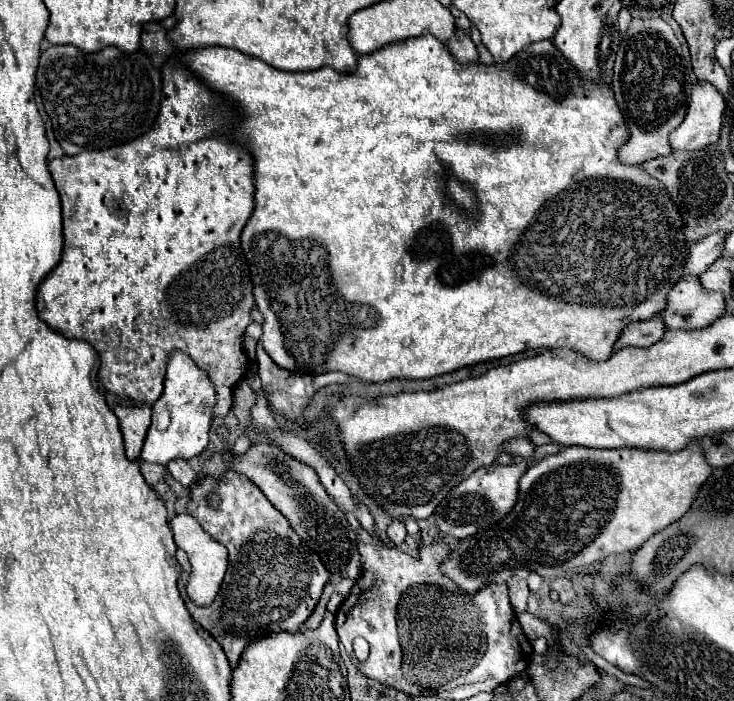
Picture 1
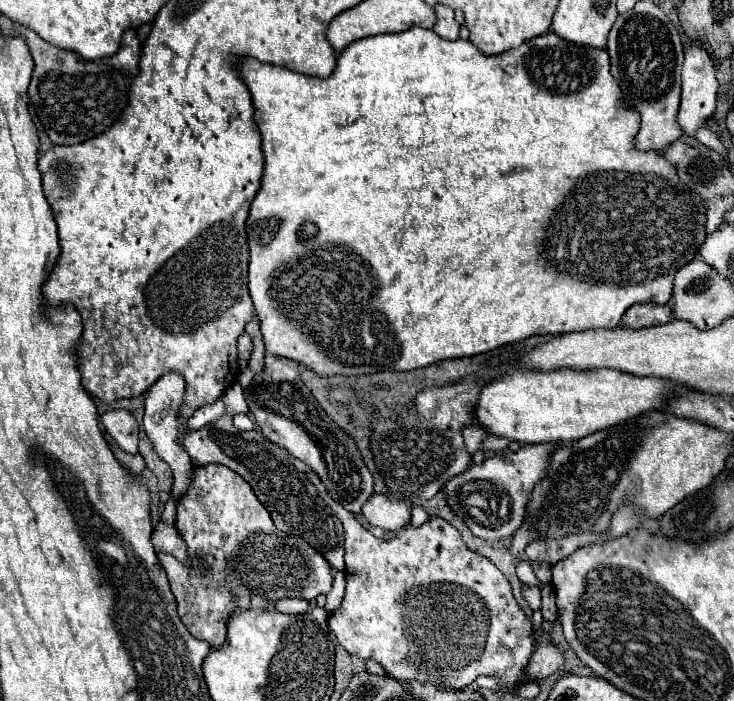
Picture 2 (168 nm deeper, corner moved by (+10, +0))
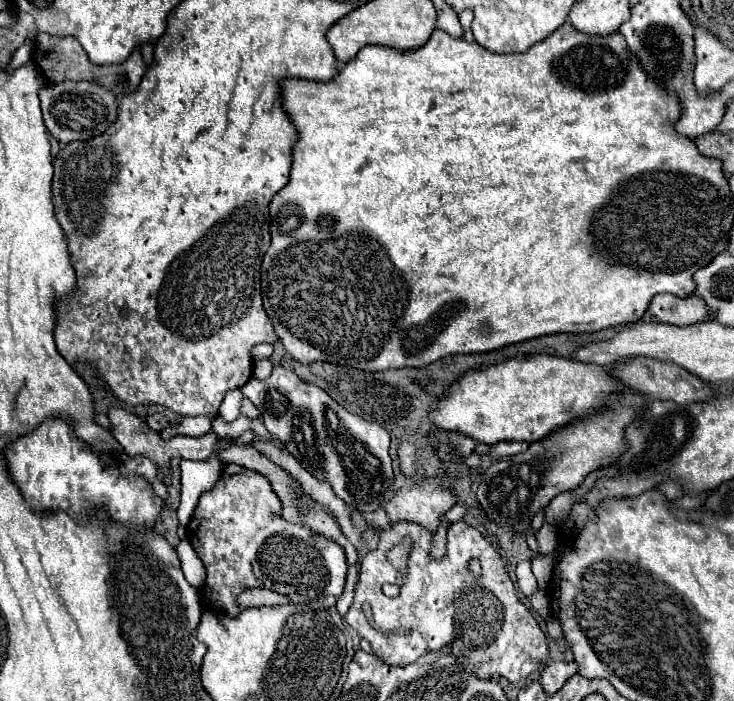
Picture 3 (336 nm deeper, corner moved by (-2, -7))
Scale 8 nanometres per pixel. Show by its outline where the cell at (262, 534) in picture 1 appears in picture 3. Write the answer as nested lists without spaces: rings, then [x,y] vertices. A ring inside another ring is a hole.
[[[234,463],[224,465],[222,477],[216,483],[216,487],[200,495],[194,515],[186,525],[186,537],[206,567],[208,577],[202,591],[210,609],[222,611],[226,615],[238,615],[240,607],[236,605],[236,597],[246,587],[278,589],[278,593],[284,593],[284,595],[300,593],[312,599],[324,597],[324,595],[334,595],[334,597],[342,595],[344,581],[346,581],[344,549],[332,539],[326,539],[324,535],[314,533],[310,527],[302,523],[286,521],[280,513],[282,513],[282,503],[274,493],[270,481],[256,471],[250,471]]]

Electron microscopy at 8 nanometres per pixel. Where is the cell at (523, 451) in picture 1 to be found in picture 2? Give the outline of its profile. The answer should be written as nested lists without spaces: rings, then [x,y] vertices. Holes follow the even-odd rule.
[[[472,426],[472,428],[464,428],[464,444],[468,448],[468,452],[476,454],[478,450],[482,450],[482,442],[488,436],[488,432],[482,426]]]

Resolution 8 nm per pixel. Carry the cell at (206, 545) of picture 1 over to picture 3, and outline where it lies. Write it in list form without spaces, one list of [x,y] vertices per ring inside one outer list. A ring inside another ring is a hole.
[[[182,539],[180,545],[176,547],[178,555],[180,555],[180,561],[182,561],[182,571],[188,579],[188,583],[192,583],[194,587],[202,587],[204,585],[204,565],[200,563],[196,551],[192,549],[192,545],[188,543],[188,539]]]

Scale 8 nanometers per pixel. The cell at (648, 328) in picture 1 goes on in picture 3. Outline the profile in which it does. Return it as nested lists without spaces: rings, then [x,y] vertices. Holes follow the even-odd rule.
[[[660,293],[652,299],[648,309],[660,323],[670,325],[694,325],[712,319],[710,307],[696,295],[676,297],[672,293]]]

